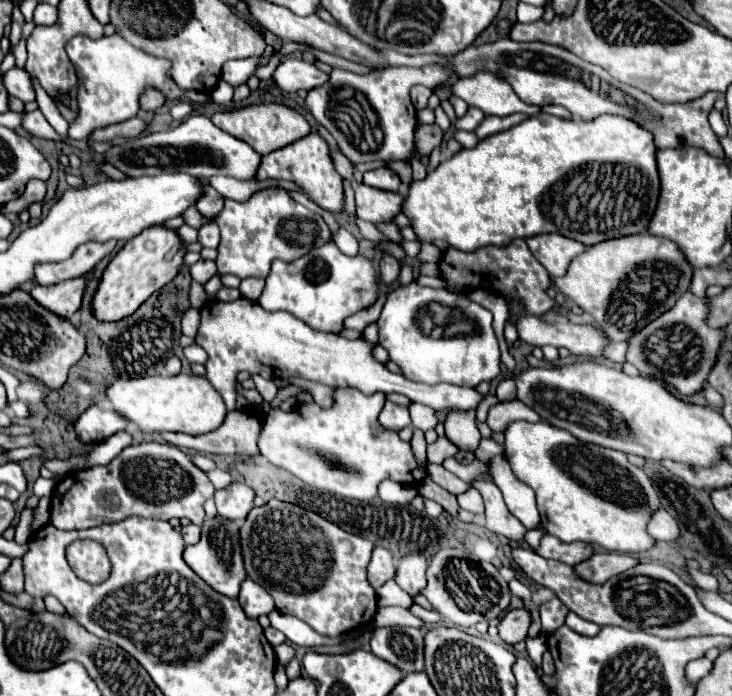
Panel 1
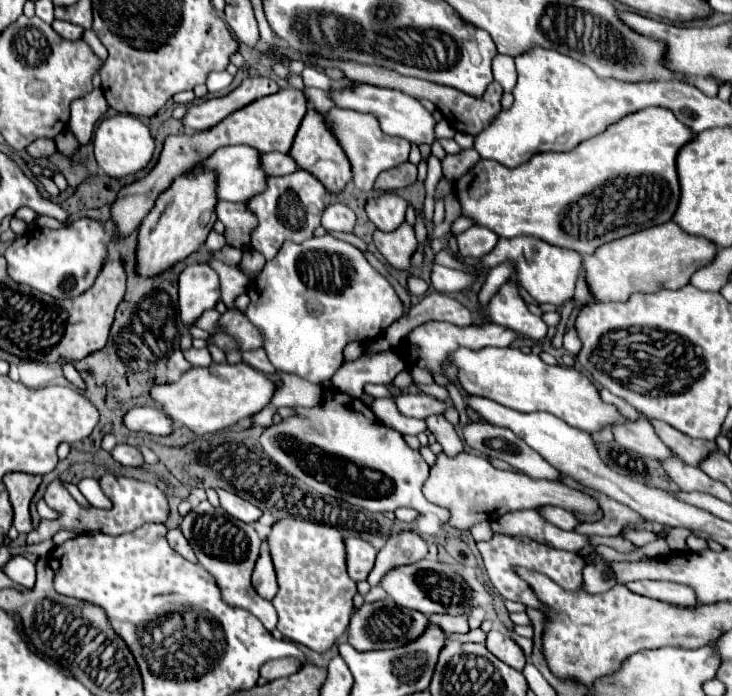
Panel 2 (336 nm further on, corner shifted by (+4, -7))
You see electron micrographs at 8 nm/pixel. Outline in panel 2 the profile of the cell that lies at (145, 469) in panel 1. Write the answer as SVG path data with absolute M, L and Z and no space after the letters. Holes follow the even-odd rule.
M104 476L100 480L102 490L112 501L112 510L100 510L100 508L80 508L78 502L72 498L70 492L66 490L64 482L60 478L56 478L54 482L50 482L48 490L46 490L46 504L52 506L54 510L60 512L60 518L50 522L50 520L42 520L40 526L27 534L26 543L28 545L38 544L42 540L50 540L60 528L66 530L74 530L78 534L96 534L96 532L104 532L104 534L124 534L124 532L132 532L136 528L140 528L146 522L166 522L168 518L168 502L164 498L164 492L150 482L140 482L136 478L128 478L128 476Z

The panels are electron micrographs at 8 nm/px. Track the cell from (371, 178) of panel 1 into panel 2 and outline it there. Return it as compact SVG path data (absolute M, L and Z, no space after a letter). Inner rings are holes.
M380 194L366 204L368 218L374 222L374 226L382 232L392 232L404 222L408 202L396 194Z

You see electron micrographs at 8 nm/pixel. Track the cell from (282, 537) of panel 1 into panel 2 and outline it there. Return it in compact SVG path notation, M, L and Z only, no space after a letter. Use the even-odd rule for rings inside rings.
M290 516L272 526L268 542L278 576L278 594L272 600L278 612L278 630L284 634L284 638L296 644L302 644L314 652L326 652L346 634L354 610L352 596L356 594L356 582L346 572L346 550L342 534L332 526L314 524Z

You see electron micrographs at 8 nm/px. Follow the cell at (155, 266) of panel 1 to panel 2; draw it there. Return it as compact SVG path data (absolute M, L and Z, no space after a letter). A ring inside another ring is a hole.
M190 168L186 174L180 174L176 180L172 180L172 186L168 186L164 192L160 192L152 212L142 220L138 230L138 272L140 276L152 276L158 272L168 270L178 260L184 260L194 250L198 250L200 244L204 244L208 232L212 230L216 222L216 172L214 170L200 170L194 172Z

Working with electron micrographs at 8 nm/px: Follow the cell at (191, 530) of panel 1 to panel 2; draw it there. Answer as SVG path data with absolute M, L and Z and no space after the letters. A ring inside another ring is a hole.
M174 528L174 530L168 530L168 536L166 536L166 540L168 540L168 544L180 554L180 556L184 556L186 560L190 560L190 562L198 562L196 560L196 554L194 554L194 550L190 548L190 544L188 544L188 540L182 536L182 532L180 532L180 528Z

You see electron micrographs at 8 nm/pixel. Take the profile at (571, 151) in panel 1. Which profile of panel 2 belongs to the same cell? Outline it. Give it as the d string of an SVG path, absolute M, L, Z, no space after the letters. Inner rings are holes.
M644 108L622 118L606 132L592 136L592 140L580 142L572 152L544 152L540 156L532 156L532 160L520 168L504 168L492 160L480 160L456 182L456 194L460 198L462 212L474 218L476 224L494 230L498 236L536 236L552 246L570 248L584 256L592 254L606 242L672 220L680 200L676 156L692 138L694 132L684 126L672 110Z

